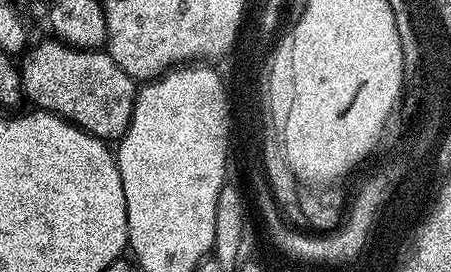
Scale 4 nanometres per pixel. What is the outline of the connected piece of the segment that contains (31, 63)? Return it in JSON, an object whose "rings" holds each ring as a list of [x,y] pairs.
{"rings":[[[49,39],[50,41],[42,41],[39,45],[31,44],[29,48],[21,54],[20,68],[22,71],[22,91],[27,102],[31,101],[31,106],[37,107],[39,110],[47,113],[57,113],[59,117],[65,117],[67,121],[74,122],[79,125],[85,133],[90,133],[94,137],[100,138],[101,141],[107,143],[117,142],[126,133],[126,129],[130,126],[132,119],[132,111],[134,110],[134,95],[136,92],[136,82],[134,78],[129,77],[127,73],[121,69],[117,63],[110,58],[109,52],[99,51],[97,49],[77,49],[71,45],[66,45],[63,41],[57,39]]]}

